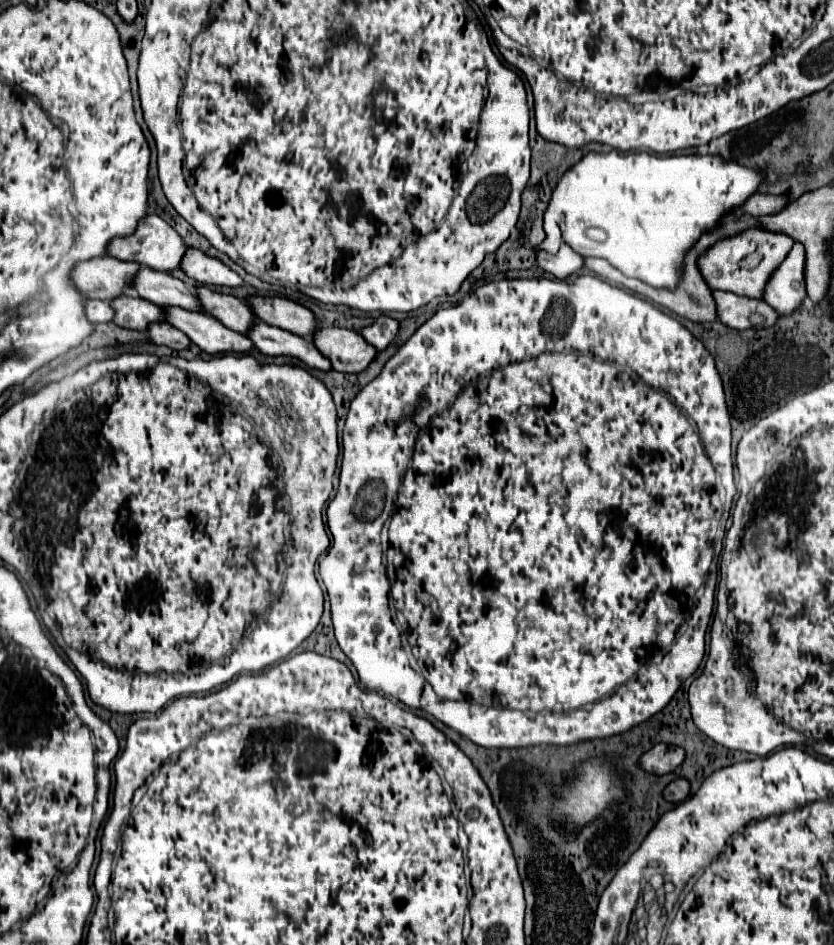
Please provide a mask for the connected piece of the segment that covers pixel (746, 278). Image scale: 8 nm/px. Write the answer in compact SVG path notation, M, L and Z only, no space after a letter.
M762 228L746 230L734 238L720 240L700 256L700 270L714 290L726 290L748 298L762 298L772 272L792 250L794 240L788 234L778 234Z

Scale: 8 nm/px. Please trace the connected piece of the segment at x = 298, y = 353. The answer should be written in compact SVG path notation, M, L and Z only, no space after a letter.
M260 322L254 330L250 330L248 338L254 342L254 346L262 354L290 356L290 358L304 362L310 368L316 368L322 372L332 370L330 360L318 352L318 348L314 346L314 342L310 338L300 338L292 332L280 330L276 326L268 326L264 322Z

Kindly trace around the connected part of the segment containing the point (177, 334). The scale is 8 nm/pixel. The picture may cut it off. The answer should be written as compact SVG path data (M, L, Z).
M164 322L162 326L150 326L148 336L154 344L162 344L162 346L170 346L174 350L184 350L190 346L190 338L186 334L182 334L182 330L174 328L172 324Z

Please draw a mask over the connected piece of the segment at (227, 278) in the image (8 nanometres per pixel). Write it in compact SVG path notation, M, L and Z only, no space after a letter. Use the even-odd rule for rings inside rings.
M188 248L186 258L182 260L182 270L186 272L186 276L194 278L200 284L214 284L214 286L242 286L242 278L230 270L226 264L222 264L216 258L206 256L204 252L196 250L196 248Z

